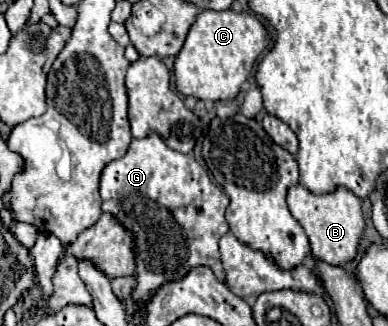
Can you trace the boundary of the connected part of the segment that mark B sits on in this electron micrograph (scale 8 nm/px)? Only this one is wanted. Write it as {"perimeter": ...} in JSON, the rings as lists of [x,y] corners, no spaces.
{"perimeter":[[[296,184],[288,188],[288,208],[292,216],[302,224],[314,258],[340,266],[356,256],[358,242],[364,232],[364,216],[360,210],[360,198],[348,192],[348,188],[334,188],[332,192],[320,196],[308,192],[308,188],[302,184]]]}

